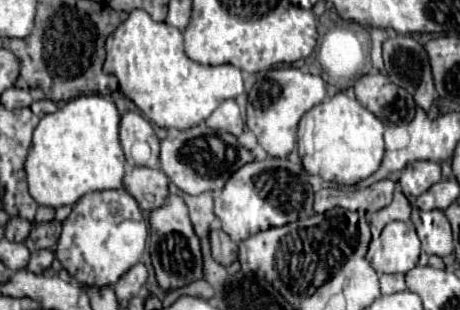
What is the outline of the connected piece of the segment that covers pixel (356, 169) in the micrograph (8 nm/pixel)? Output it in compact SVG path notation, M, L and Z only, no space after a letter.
M337 92L325 102L313 106L297 128L299 156L309 174L317 174L323 180L339 184L357 184L371 176L383 158L383 122L361 106L345 92Z

